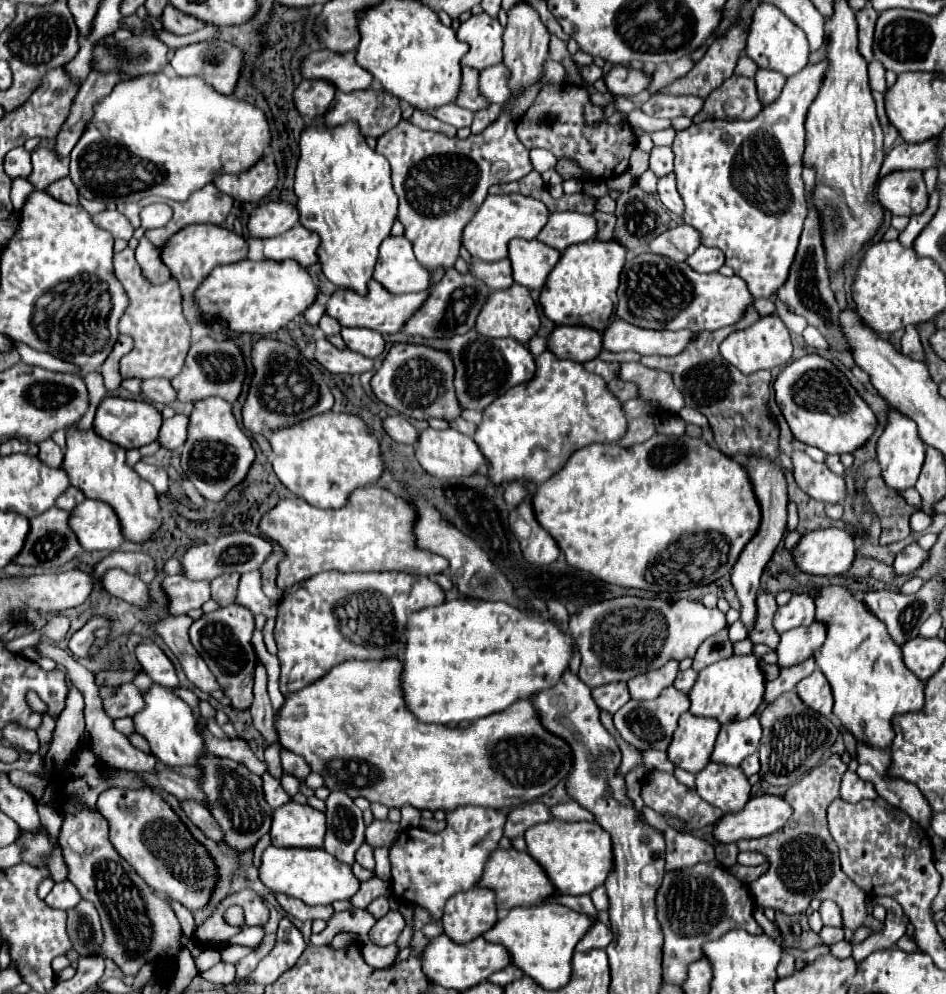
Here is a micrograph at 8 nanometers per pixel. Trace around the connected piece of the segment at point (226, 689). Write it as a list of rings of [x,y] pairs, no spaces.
[[[227,605],[213,613],[205,613],[199,621],[189,627],[189,637],[197,653],[205,659],[211,673],[219,681],[223,693],[231,699],[233,707],[249,709],[253,699],[253,673],[257,665],[257,655],[251,645],[251,633],[255,629],[253,615],[241,605]]]

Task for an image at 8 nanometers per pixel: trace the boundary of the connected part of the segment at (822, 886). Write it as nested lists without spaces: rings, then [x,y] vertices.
[[[831,753],[819,767],[809,771],[801,781],[791,785],[783,799],[791,803],[793,815],[791,819],[775,833],[759,837],[759,839],[741,839],[737,841],[739,851],[759,851],[765,853],[771,867],[761,879],[751,883],[751,893],[755,903],[761,907],[781,909],[787,915],[805,913],[811,899],[831,899],[841,907],[843,927],[849,931],[857,931],[859,927],[871,929],[871,933],[883,931],[883,923],[873,919],[873,915],[865,907],[865,893],[851,883],[851,879],[841,871],[839,851],[835,841],[827,829],[827,805],[831,799],[839,797],[839,781],[847,771],[847,765],[841,761],[837,753]]]

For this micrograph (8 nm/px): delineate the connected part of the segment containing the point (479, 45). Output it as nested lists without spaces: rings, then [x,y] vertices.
[[[485,11],[479,15],[471,15],[471,19],[461,23],[457,31],[457,39],[469,43],[471,47],[469,53],[463,57],[463,65],[483,71],[485,67],[501,63],[503,59],[501,35],[503,27],[499,19],[487,15]]]

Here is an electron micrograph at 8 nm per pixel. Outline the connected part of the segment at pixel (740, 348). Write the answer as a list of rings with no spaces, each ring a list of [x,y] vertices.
[[[763,315],[759,321],[755,321],[751,327],[731,333],[721,343],[721,355],[733,363],[741,373],[749,375],[759,369],[773,369],[779,365],[785,365],[791,359],[793,345],[791,345],[791,333],[787,325],[779,319],[779,315]]]

